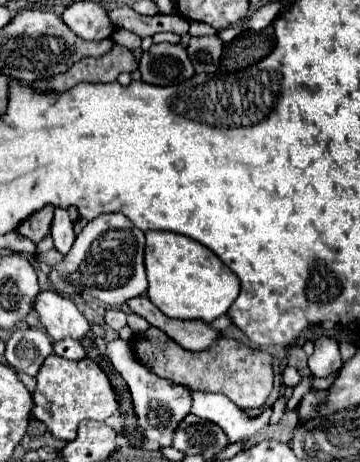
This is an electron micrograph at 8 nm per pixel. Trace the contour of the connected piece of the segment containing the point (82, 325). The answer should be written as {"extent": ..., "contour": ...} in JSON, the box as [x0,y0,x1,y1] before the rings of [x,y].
{"extent":[34,290,90,340],"contour":[[[52,290],[40,292],[34,308],[52,340],[64,340],[64,338],[80,340],[90,332],[88,330],[90,324],[80,314],[76,304],[70,298],[62,298],[58,292]]]}

